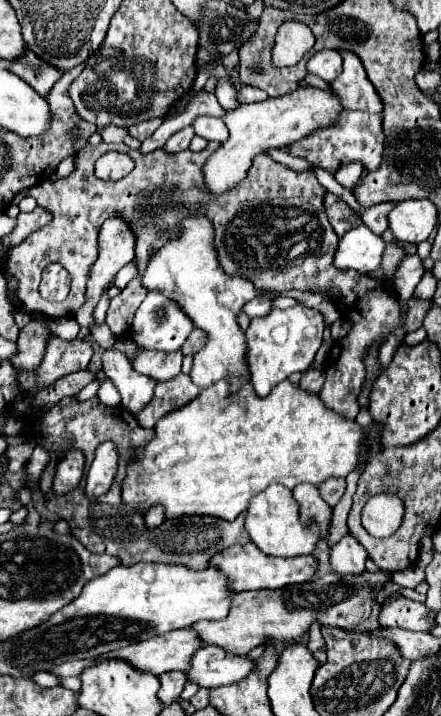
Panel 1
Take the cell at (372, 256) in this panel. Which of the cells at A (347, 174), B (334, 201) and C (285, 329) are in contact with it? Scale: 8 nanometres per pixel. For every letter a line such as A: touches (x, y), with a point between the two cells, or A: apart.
A: apart
B: touches (350, 229)
C: apart

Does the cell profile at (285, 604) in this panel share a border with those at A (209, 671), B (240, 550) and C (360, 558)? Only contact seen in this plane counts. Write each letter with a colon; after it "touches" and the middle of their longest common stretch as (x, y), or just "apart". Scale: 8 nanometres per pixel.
A: touches (224, 649)
B: touches (271, 588)
C: touches (350, 574)

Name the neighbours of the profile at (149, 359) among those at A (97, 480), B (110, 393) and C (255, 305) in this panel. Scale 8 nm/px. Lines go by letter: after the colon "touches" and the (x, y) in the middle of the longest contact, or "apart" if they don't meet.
A: apart
B: apart
C: apart

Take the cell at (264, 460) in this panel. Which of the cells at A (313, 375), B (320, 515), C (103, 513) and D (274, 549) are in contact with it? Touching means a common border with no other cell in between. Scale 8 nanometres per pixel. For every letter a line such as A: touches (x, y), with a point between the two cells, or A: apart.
A: touches (307, 392)
B: touches (306, 482)
C: touches (206, 515)
D: touches (264, 488)

